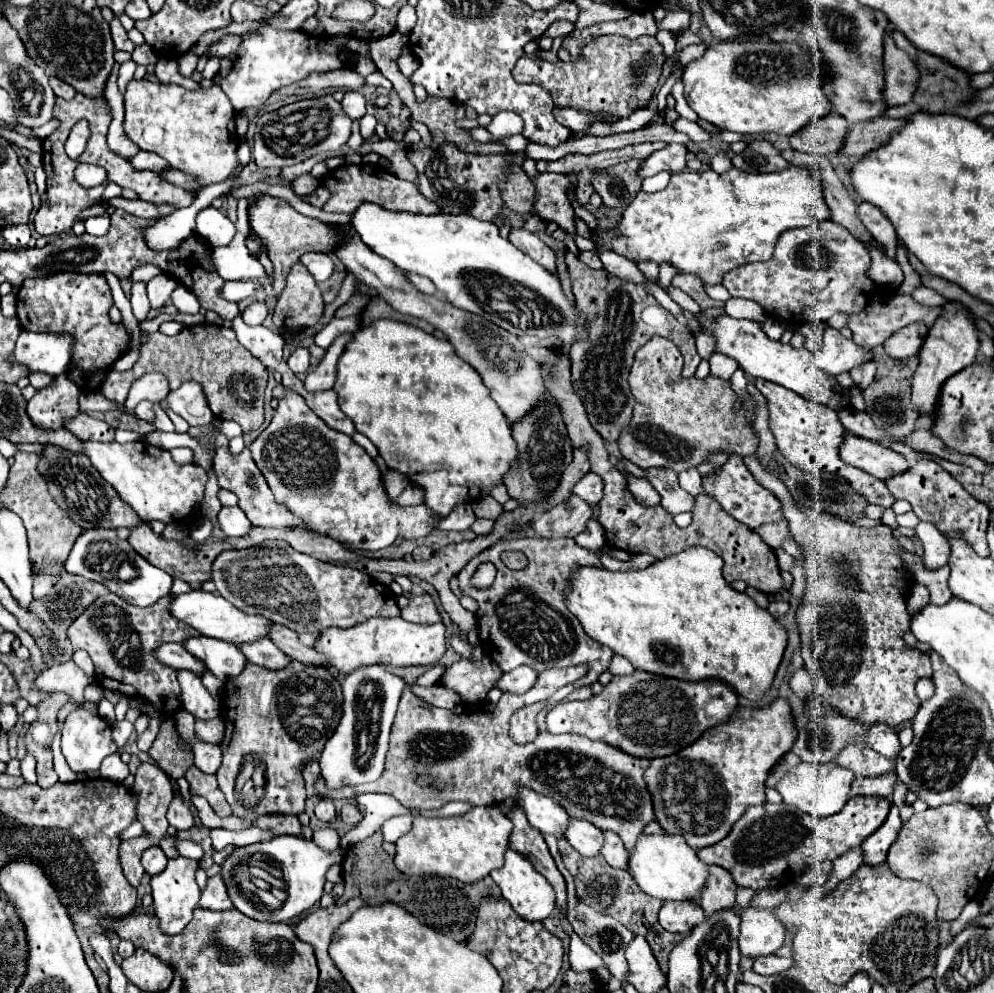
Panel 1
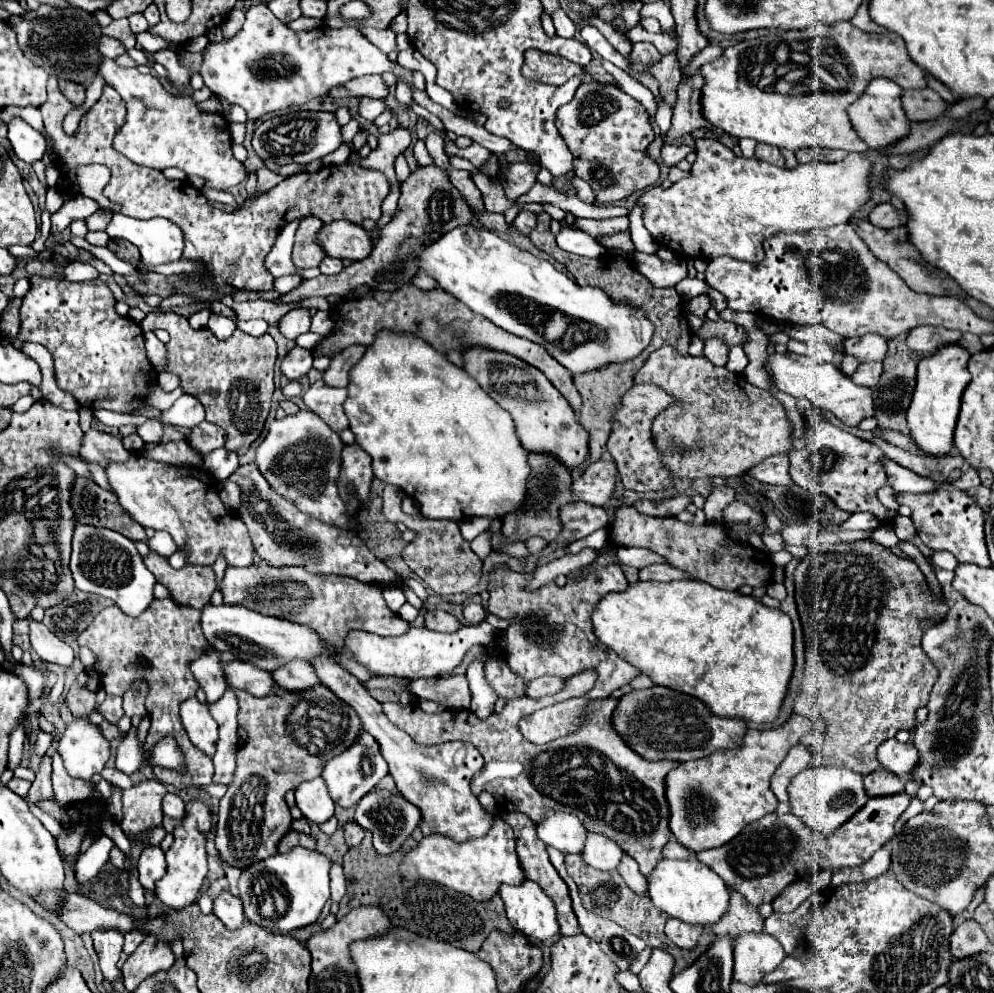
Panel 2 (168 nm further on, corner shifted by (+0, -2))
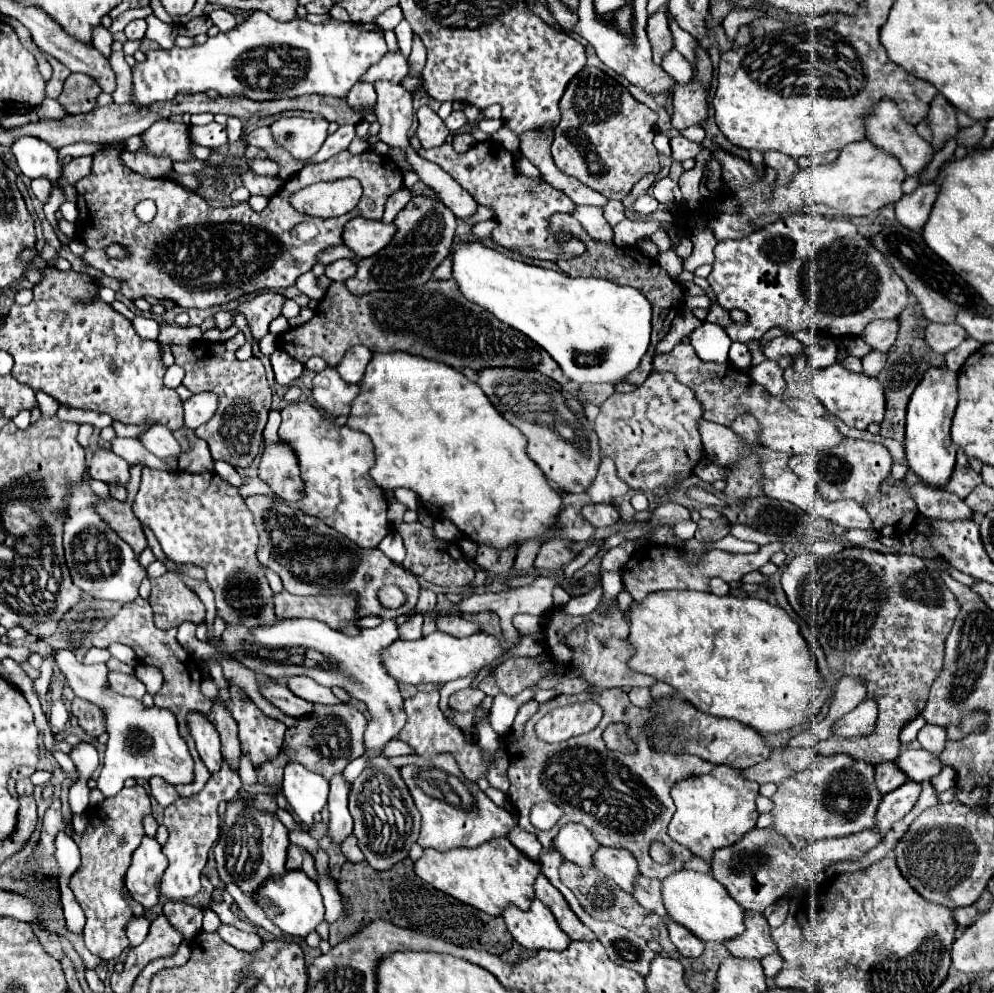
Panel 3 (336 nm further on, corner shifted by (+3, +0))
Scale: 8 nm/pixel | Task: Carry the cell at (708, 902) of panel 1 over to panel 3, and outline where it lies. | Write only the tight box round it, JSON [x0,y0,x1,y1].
[723,911,777,959]

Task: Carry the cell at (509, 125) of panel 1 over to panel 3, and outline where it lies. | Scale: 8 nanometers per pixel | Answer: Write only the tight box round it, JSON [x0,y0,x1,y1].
[419,141,585,259]

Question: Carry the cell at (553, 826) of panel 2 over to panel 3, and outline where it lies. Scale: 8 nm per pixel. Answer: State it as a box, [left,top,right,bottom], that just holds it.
[553,823,599,867]

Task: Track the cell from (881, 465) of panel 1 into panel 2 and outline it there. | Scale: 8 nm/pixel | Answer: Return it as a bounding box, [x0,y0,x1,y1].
[884,459,936,493]

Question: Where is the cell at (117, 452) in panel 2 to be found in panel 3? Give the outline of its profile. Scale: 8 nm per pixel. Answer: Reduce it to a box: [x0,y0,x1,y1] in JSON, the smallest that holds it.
[87,447,129,485]

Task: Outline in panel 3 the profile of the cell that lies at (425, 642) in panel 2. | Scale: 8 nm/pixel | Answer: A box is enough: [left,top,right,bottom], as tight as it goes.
[383,631,503,683]

